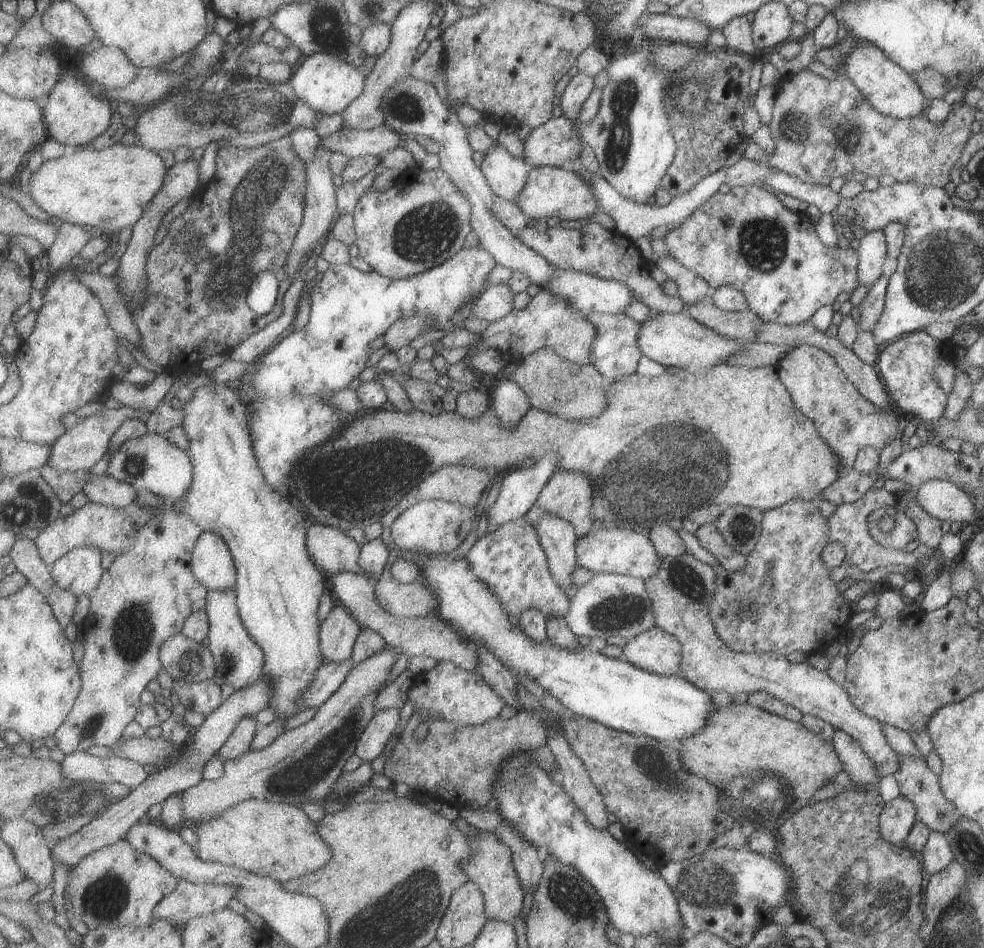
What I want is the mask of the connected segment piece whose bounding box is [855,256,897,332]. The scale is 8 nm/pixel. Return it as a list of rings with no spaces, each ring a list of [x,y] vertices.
[[[886,257],[880,280],[872,286],[855,313],[857,327],[866,332],[874,332],[885,307],[885,296],[889,278],[897,268],[897,261]]]

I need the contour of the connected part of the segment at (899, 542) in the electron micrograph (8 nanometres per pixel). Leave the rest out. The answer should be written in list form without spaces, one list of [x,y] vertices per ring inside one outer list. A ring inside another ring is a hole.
[[[882,506],[868,516],[868,532],[880,546],[904,551],[907,544],[919,538],[917,526],[912,522],[906,513],[894,506]],[[891,516],[896,522],[896,526],[890,532],[880,530],[880,518]]]

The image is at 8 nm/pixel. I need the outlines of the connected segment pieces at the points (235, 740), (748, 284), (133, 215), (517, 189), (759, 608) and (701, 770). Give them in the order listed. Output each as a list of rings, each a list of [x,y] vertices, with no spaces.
[[[256,716],[244,718],[231,739],[228,739],[226,746],[219,752],[218,757],[227,763],[229,760],[240,758],[244,753],[254,750],[254,740],[258,736],[259,724]]]
[[[742,185],[739,187],[731,187],[730,191],[726,194],[719,192],[718,190],[708,197],[708,200],[704,200],[702,204],[694,212],[692,216],[689,216],[684,222],[681,222],[680,227],[675,230],[668,231],[665,236],[664,242],[668,246],[669,254],[680,261],[682,266],[690,268],[692,272],[696,272],[698,276],[701,276],[713,290],[720,288],[721,286],[732,286],[744,294],[746,300],[748,300],[749,309],[756,314],[756,316],[762,316],[764,322],[774,323],[777,325],[796,326],[796,324],[802,324],[811,320],[812,316],[826,305],[835,305],[836,296],[840,292],[852,293],[858,287],[858,265],[859,256],[856,249],[848,247],[847,249],[840,248],[838,244],[834,248],[826,246],[816,230],[814,230],[813,222],[810,219],[810,210],[792,211],[788,209],[782,201],[773,193],[769,192],[766,188],[758,187],[756,185]]]
[[[117,143],[103,149],[95,146],[69,148],[62,156],[45,160],[44,166],[31,176],[31,183],[26,191],[54,221],[82,224],[113,242],[122,230],[135,227],[140,222],[147,206],[162,192],[170,171],[166,160],[158,152],[140,144]]]
[[[500,142],[485,154],[482,167],[494,192],[509,201],[518,200],[518,196],[526,190],[533,171],[524,157],[513,156]]]
[[[800,499],[790,500],[786,502],[786,504],[782,504],[782,506],[764,511],[761,527],[762,534],[760,535],[760,540],[756,543],[756,548],[752,549],[752,554],[745,556],[746,564],[740,572],[730,572],[729,570],[724,570],[722,566],[718,566],[716,569],[716,592],[714,592],[714,598],[712,598],[712,604],[710,604],[710,620],[712,620],[712,624],[715,626],[715,632],[718,633],[718,636],[727,644],[728,648],[731,648],[733,651],[737,650],[740,653],[769,652],[778,653],[786,657],[788,654],[794,652],[794,650],[804,652],[805,655],[816,652],[825,653],[829,645],[849,635],[846,624],[853,614],[860,611],[866,612],[867,610],[875,610],[876,606],[878,606],[880,588],[875,589],[875,592],[863,595],[856,603],[844,600],[844,596],[842,596],[843,592],[840,592],[840,590],[836,588],[837,582],[830,577],[831,568],[828,568],[828,565],[824,564],[824,560],[820,558],[824,546],[829,542],[826,542],[826,540],[828,540],[828,522],[826,522],[826,517],[820,513],[818,503]]]
[[[734,702],[716,708],[700,732],[680,740],[680,743],[680,760],[684,762],[684,768],[696,776],[708,778],[712,786],[718,788],[718,802],[722,812],[727,811],[744,825],[744,832],[748,832],[749,823],[753,823],[757,830],[775,832],[808,800],[821,796],[827,790],[827,785],[835,783],[836,776],[844,772],[835,748],[802,726],[800,721],[780,718],[747,702]]]

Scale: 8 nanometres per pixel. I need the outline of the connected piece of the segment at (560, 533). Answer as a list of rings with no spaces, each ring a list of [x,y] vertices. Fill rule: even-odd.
[[[546,514],[538,524],[540,538],[547,549],[551,560],[552,574],[559,580],[560,588],[564,588],[572,598],[578,587],[576,586],[576,568],[578,568],[578,540],[579,534],[573,522],[564,520],[554,514]]]

